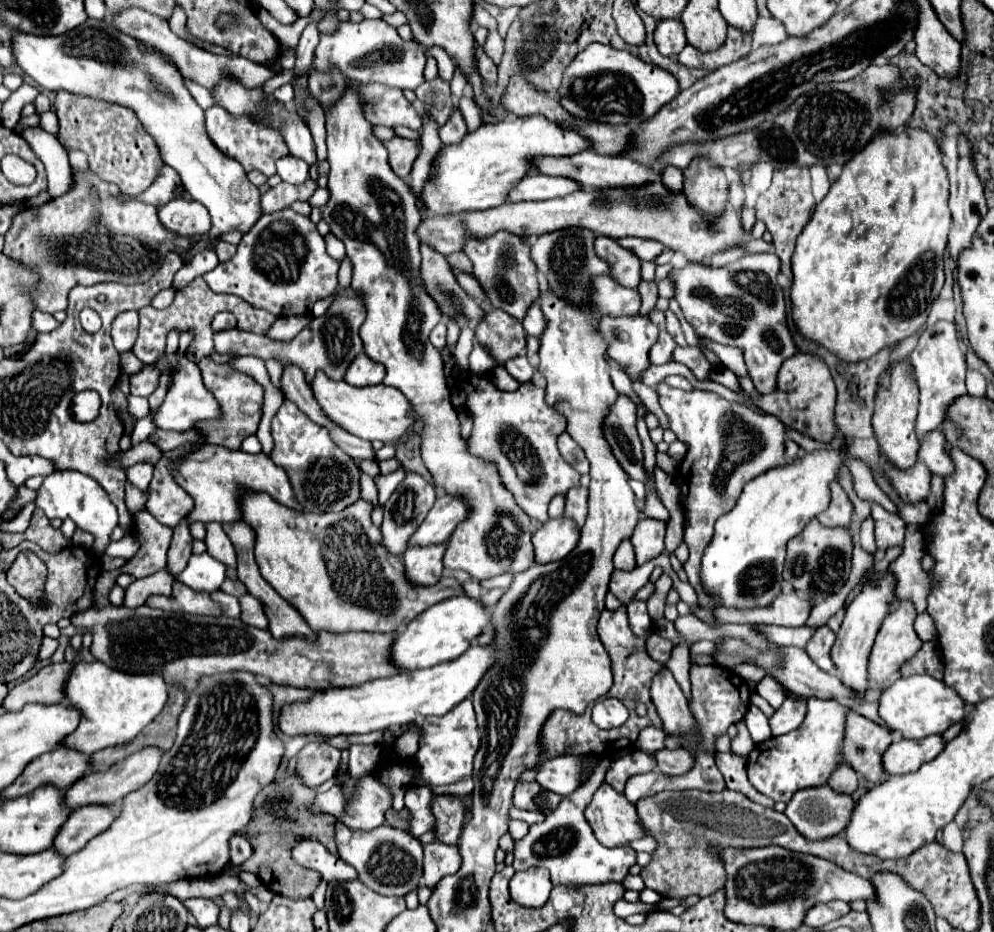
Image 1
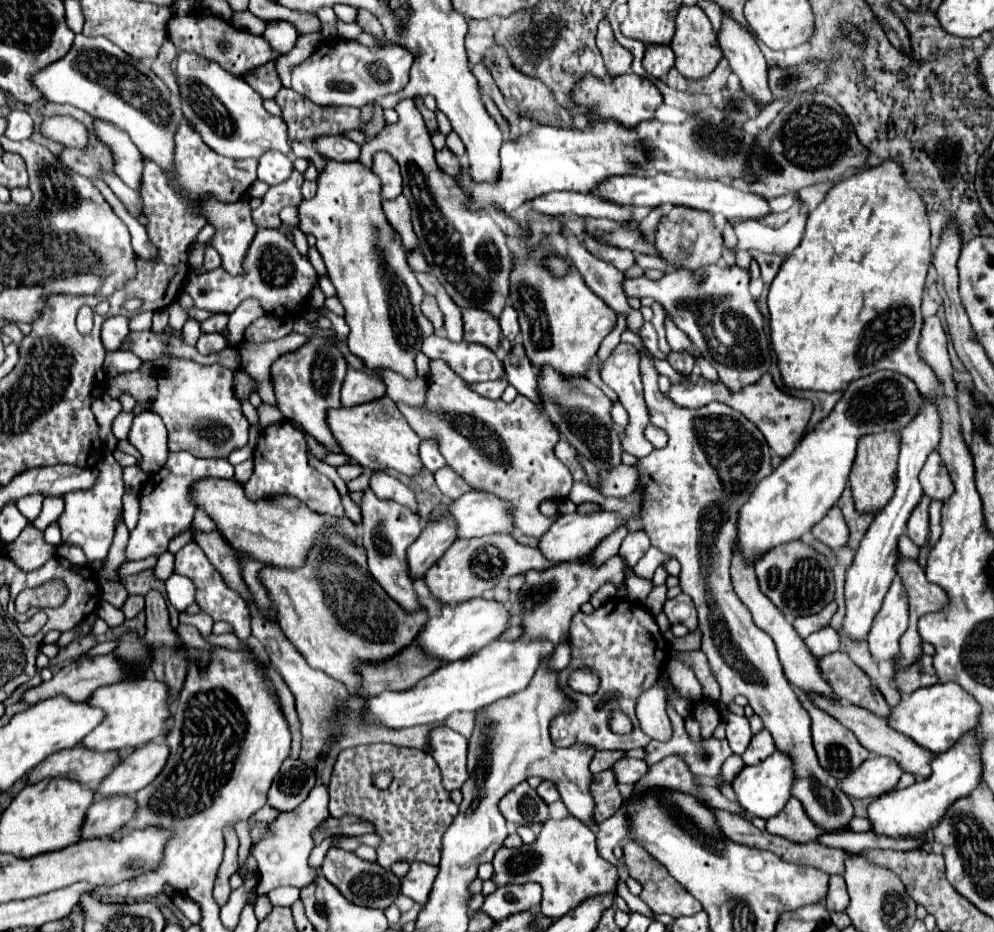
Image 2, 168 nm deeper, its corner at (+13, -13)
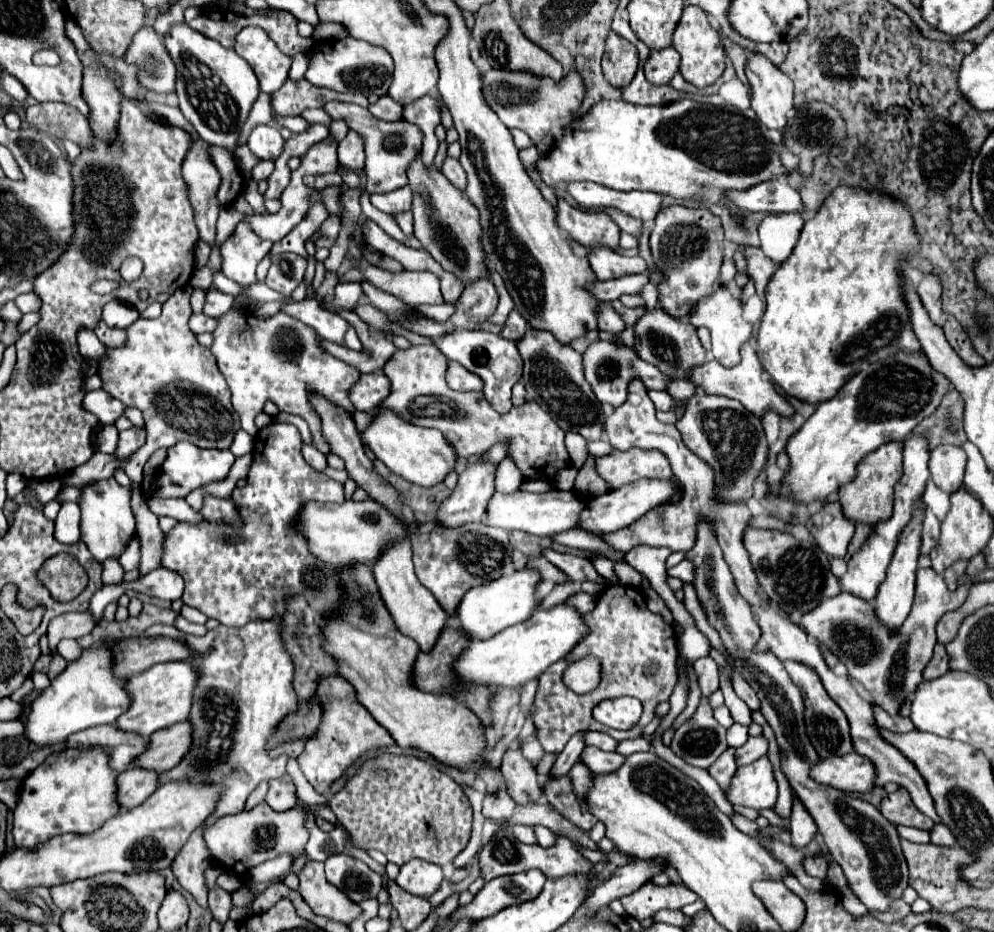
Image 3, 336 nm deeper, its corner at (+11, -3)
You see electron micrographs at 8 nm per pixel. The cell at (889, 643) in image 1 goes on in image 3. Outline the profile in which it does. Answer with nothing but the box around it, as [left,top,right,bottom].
[874,502,922,632]

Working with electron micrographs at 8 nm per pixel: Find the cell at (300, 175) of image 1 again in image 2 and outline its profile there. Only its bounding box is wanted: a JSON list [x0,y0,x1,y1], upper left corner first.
[258,150,292,186]

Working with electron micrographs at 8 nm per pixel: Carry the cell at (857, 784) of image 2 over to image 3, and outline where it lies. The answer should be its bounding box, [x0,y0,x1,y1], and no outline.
[810,752,876,792]

